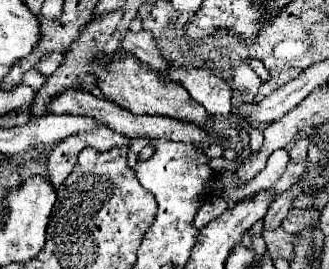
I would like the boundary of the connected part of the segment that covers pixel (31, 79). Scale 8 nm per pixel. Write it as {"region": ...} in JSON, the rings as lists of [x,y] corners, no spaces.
{"region":[[[29,70],[25,76],[23,76],[23,84],[27,84],[27,86],[31,86],[35,92],[45,84],[45,76],[39,72],[39,70]]]}

